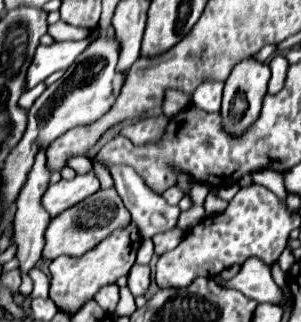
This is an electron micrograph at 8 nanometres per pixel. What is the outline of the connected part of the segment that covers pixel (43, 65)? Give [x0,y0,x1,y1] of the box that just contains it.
[27,34,99,90]

